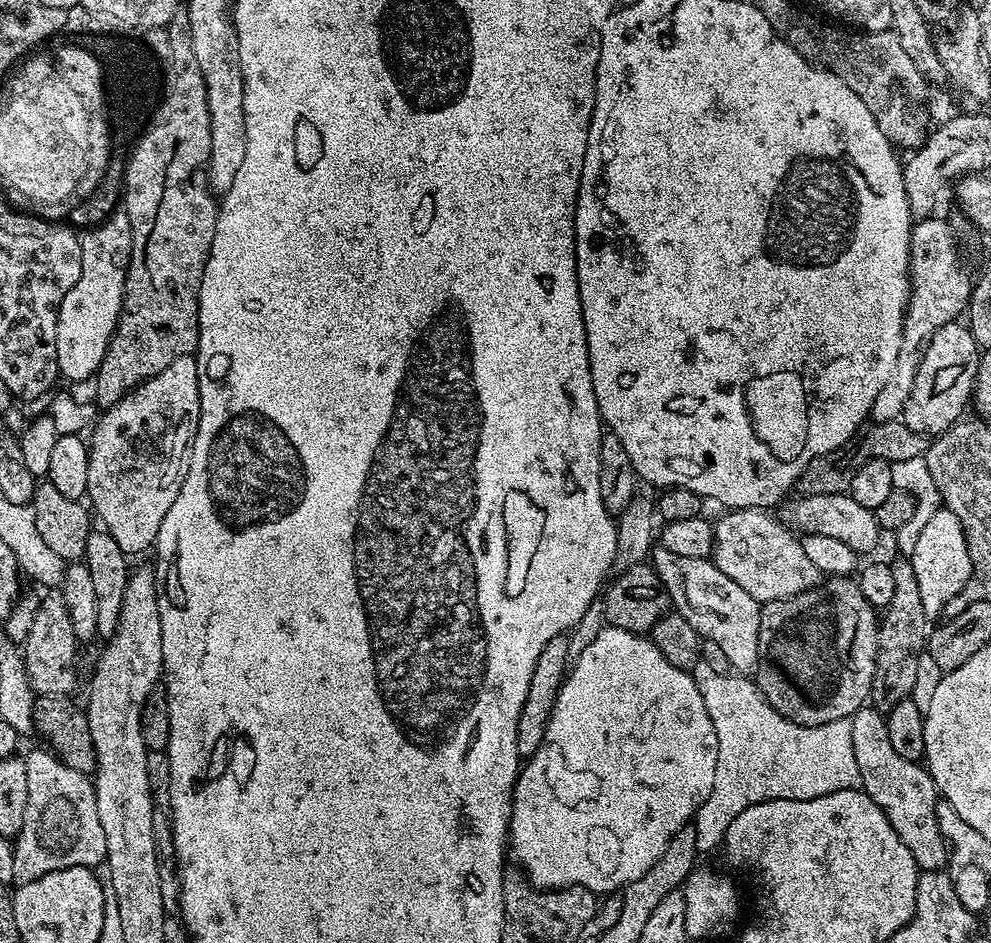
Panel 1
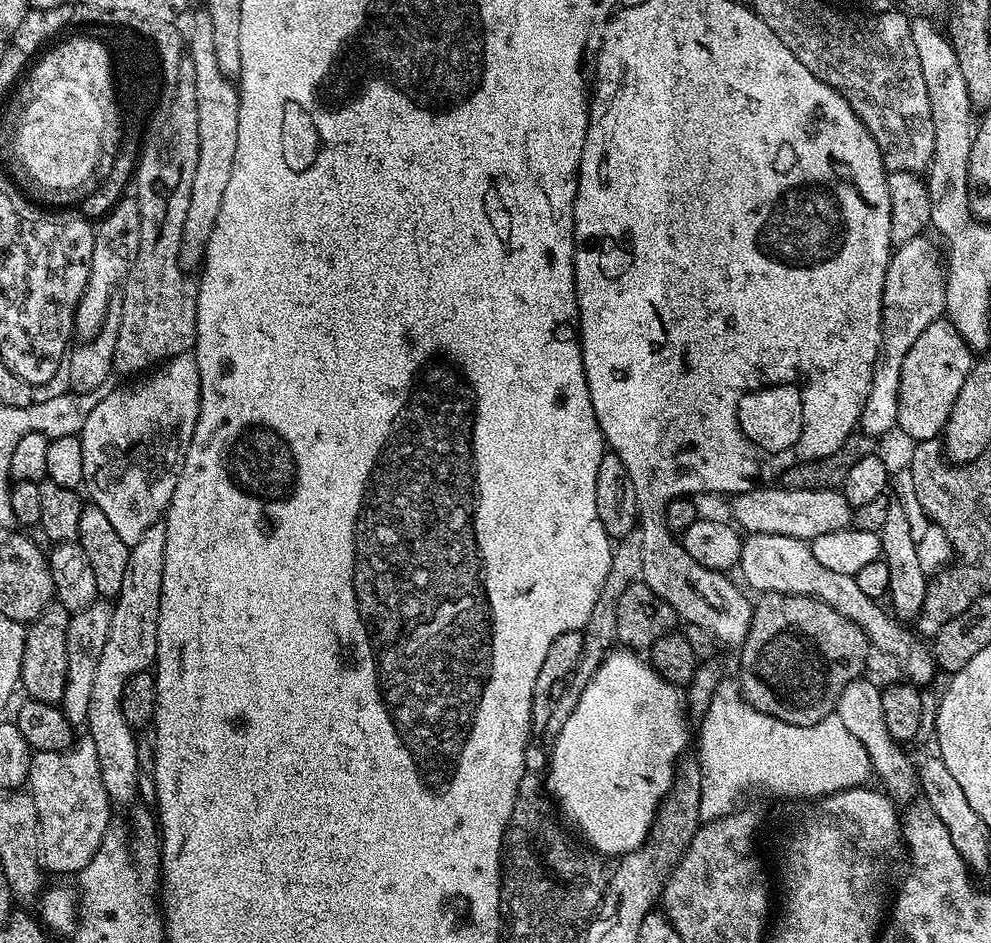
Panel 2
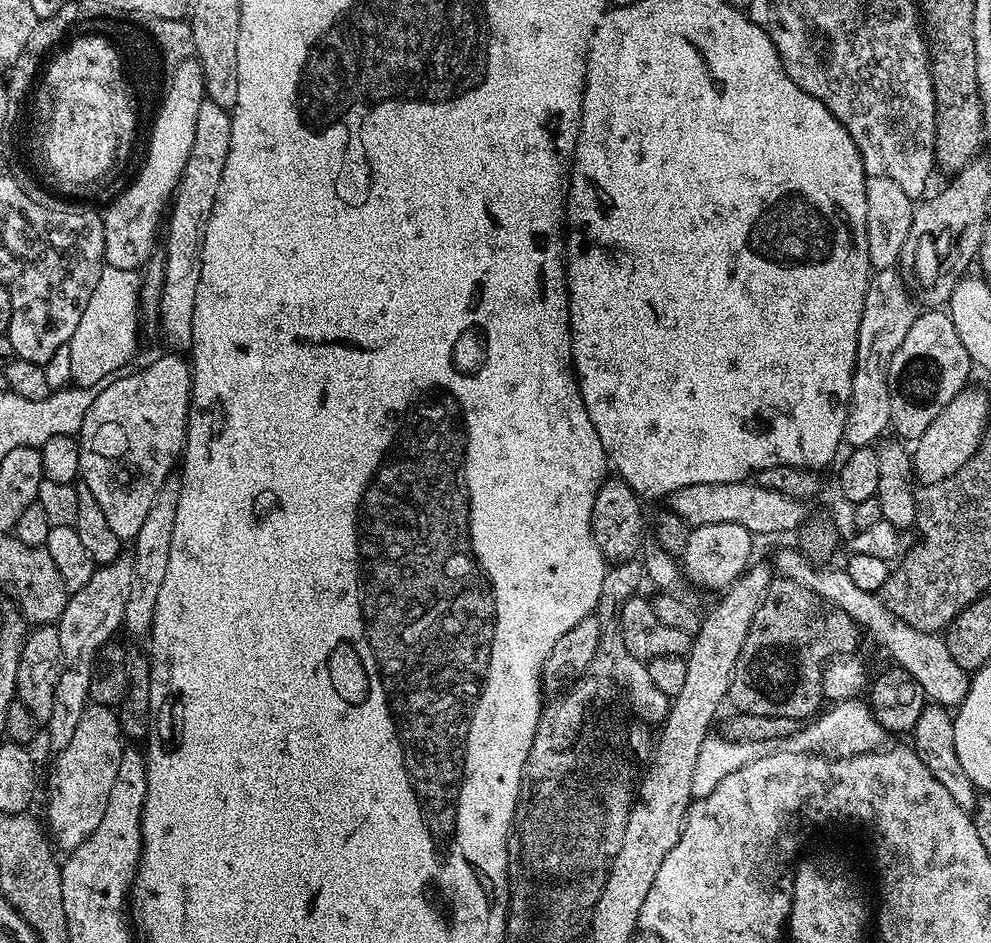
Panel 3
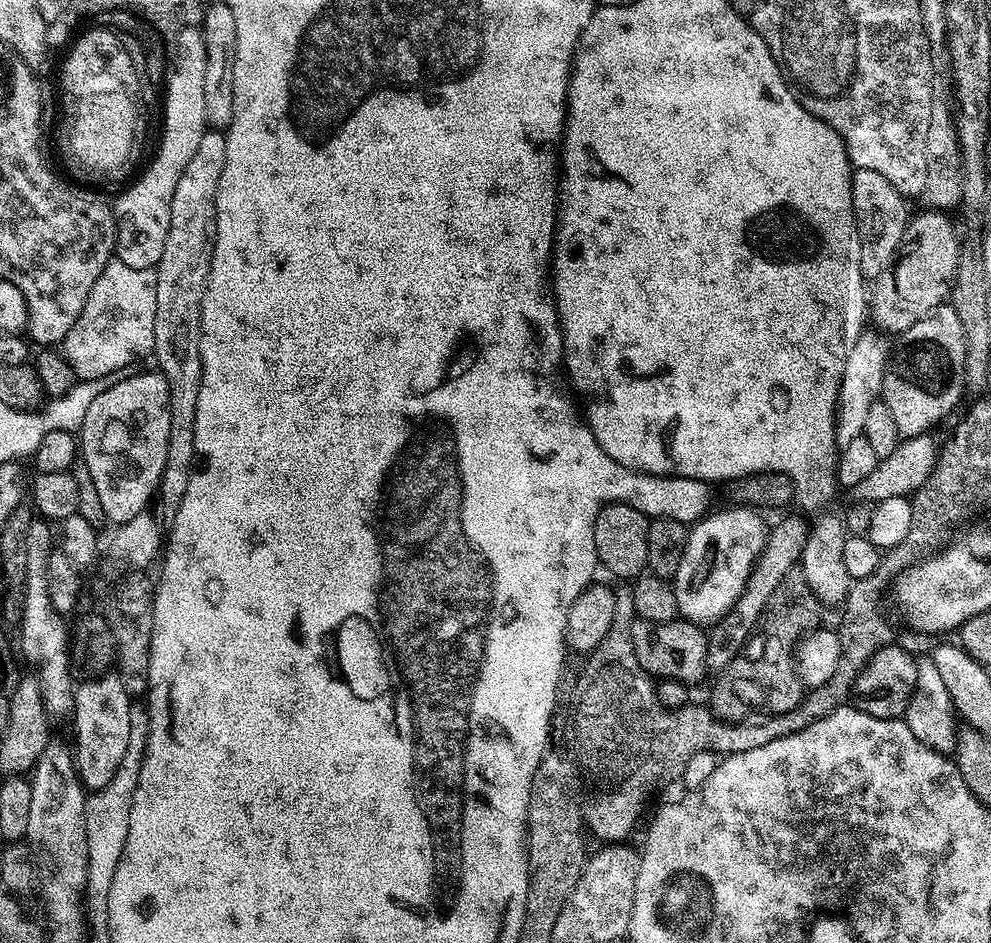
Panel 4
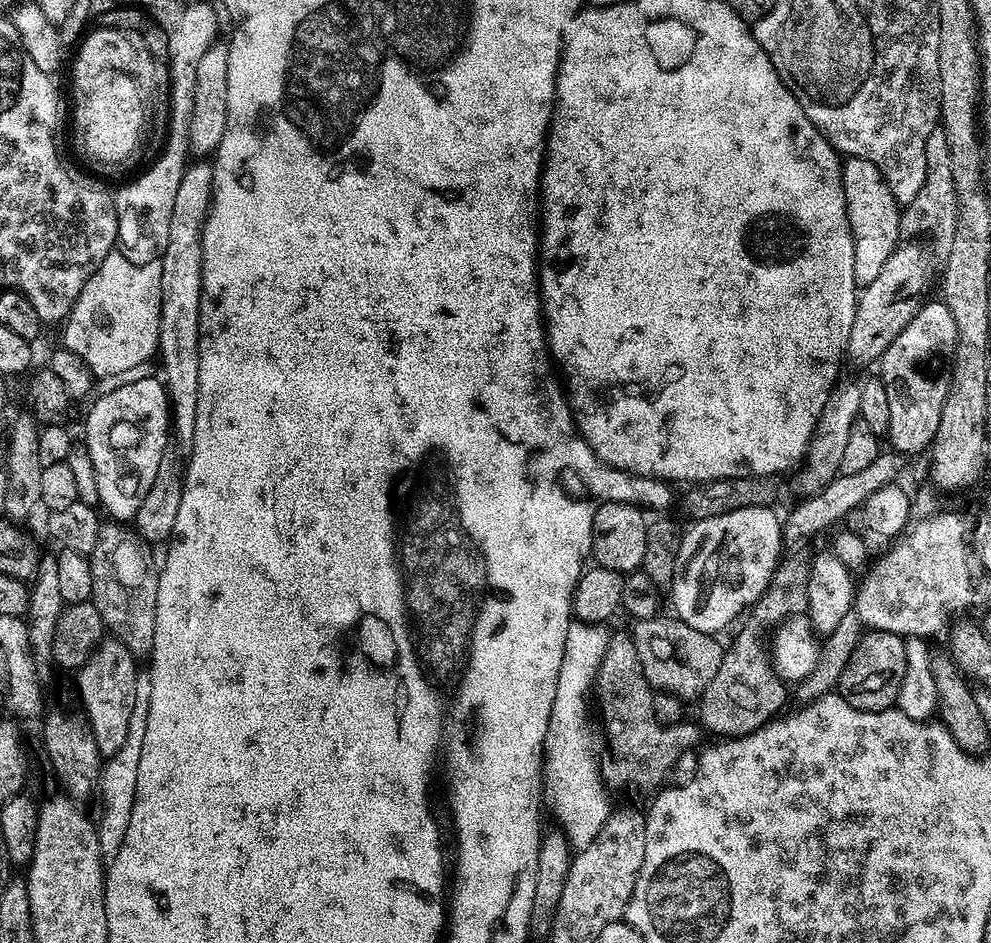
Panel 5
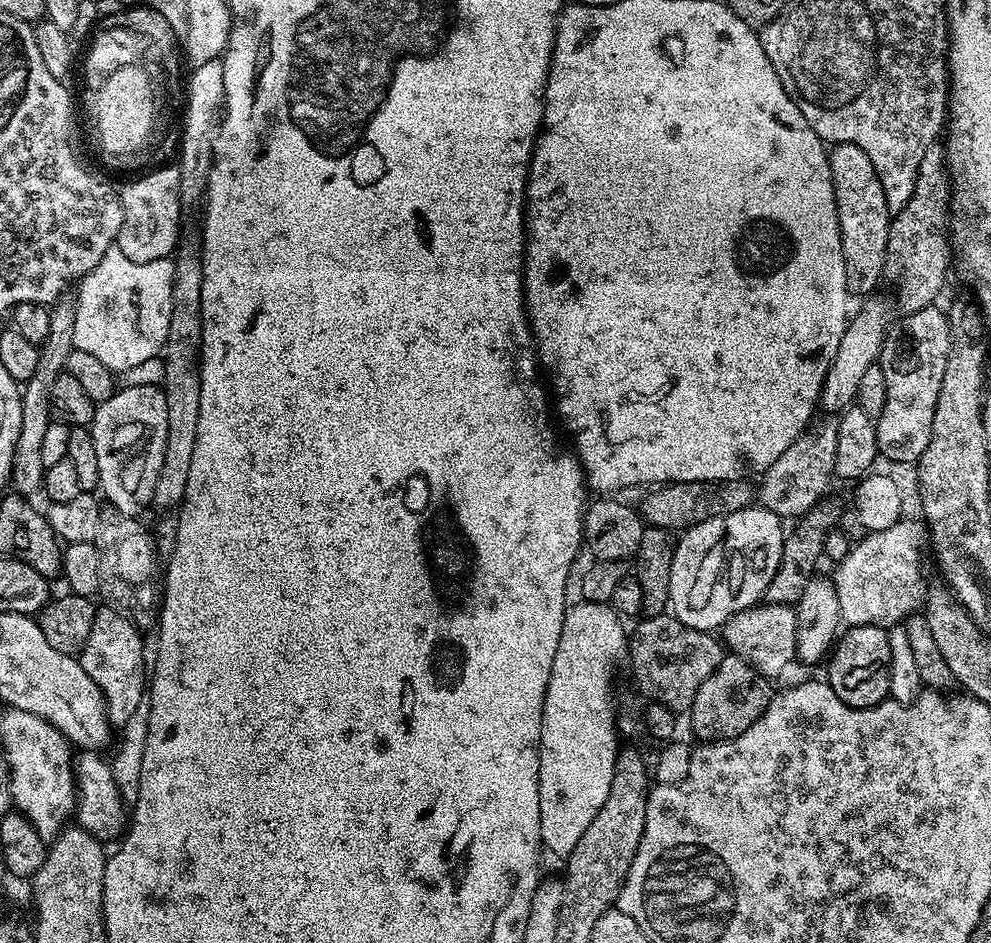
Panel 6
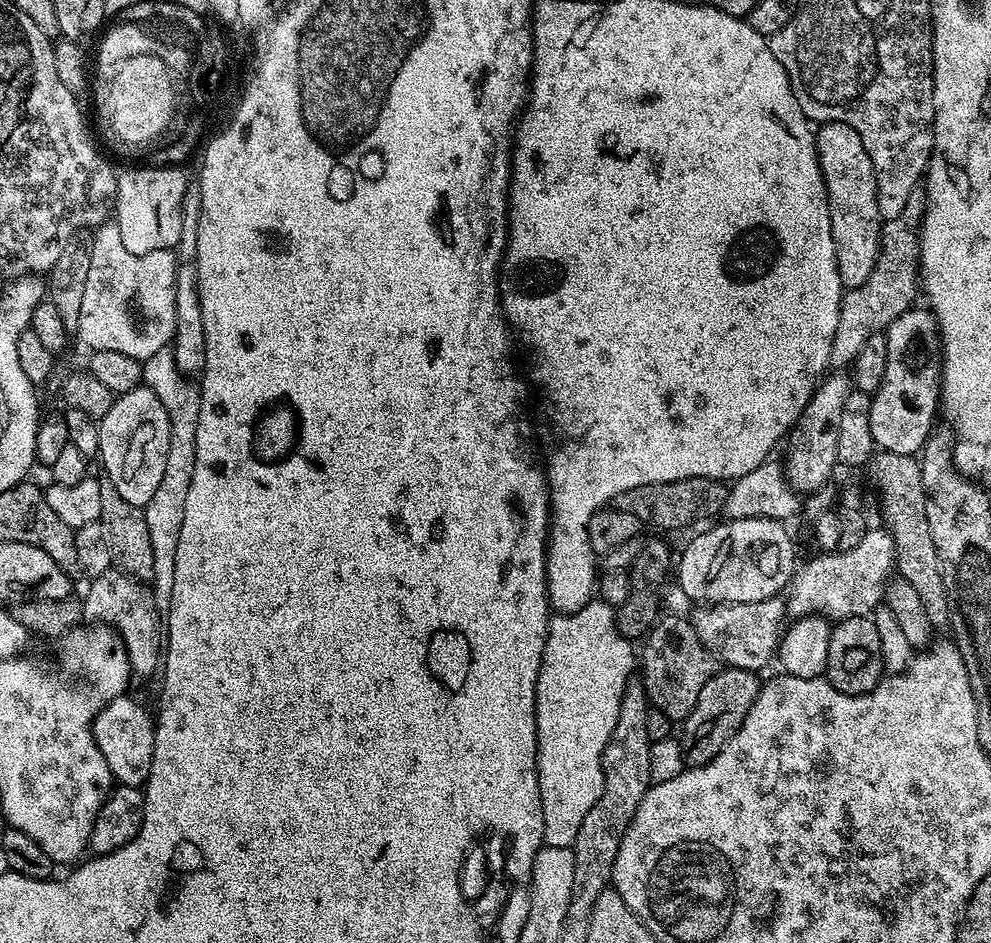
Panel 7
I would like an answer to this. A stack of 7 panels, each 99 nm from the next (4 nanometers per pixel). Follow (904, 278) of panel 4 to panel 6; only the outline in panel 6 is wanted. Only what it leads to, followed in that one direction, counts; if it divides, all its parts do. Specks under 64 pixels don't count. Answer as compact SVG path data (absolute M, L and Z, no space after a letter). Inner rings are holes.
M868 298L863 301L860 313L849 319L846 330L842 334L842 342L838 342L838 354L832 360L830 370L824 379L820 391L819 407L825 413L836 414L849 407L858 394L858 386L866 374L866 370L880 359L880 351L884 349L884 339L887 338L892 320L892 304L888 300L874 300Z

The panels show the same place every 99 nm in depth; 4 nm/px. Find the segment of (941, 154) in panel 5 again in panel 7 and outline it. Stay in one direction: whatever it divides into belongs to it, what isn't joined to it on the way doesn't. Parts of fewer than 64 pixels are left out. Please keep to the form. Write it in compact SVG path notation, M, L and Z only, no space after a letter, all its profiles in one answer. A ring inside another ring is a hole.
M917 186L910 193L906 207L895 218L883 221L880 229L880 253L874 270L866 282L857 288L849 288L840 297L838 330L834 330L832 353L828 359L833 369L842 370L855 360L858 350L874 335L874 330L887 330L909 308L917 303L916 292L921 291L920 278L920 228L928 209L928 189Z

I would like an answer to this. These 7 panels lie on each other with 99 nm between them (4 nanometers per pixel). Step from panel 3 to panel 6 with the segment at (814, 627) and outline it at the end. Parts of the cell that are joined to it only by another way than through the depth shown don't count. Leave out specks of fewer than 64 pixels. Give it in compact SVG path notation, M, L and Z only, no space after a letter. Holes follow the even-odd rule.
M832 499L819 500L806 515L793 523L796 525L785 535L778 570L774 578L770 578L770 586L766 586L764 591L764 600L767 603L795 605L796 601L802 598L802 590L806 590L806 582L810 582L812 577L817 575L816 563L824 556L824 537L839 525L846 507L845 501ZM725 655L718 670L714 670L714 674L710 674L710 678L698 686L698 694L690 709L692 732L697 736L697 741L733 740L742 734L742 730L750 730L750 726L762 718L766 706L773 698L774 688L768 684L771 684L769 677L761 674L743 658Z

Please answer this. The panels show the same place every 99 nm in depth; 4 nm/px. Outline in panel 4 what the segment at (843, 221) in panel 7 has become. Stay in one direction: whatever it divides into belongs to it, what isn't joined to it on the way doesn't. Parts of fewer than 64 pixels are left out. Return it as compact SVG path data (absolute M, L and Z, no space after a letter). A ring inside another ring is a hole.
M855 169L852 173L852 201L860 239L862 274L865 281L876 282L887 273L904 244L904 231L910 219L909 201L882 174L875 170Z

